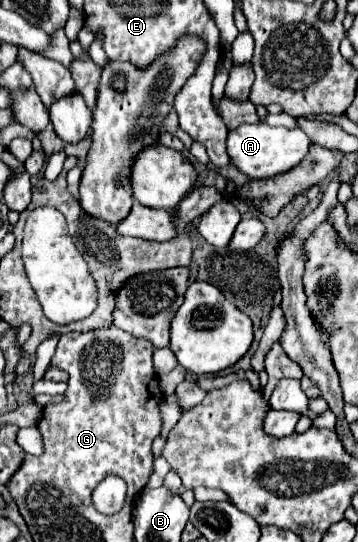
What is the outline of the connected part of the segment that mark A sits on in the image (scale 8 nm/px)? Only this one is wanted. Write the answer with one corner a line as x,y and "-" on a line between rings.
241,124
227,134
227,154
231,158
231,164
249,178
271,178
291,170
305,158
305,154
309,152
309,144
311,140
301,128
287,130
283,126

